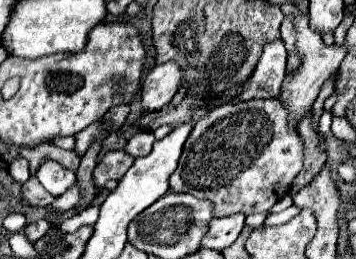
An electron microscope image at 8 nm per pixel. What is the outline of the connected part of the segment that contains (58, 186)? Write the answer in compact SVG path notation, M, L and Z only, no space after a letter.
M47 160L37 170L37 180L51 196L59 196L67 192L71 186L75 186L75 172L71 172L69 168L63 168L59 162Z

